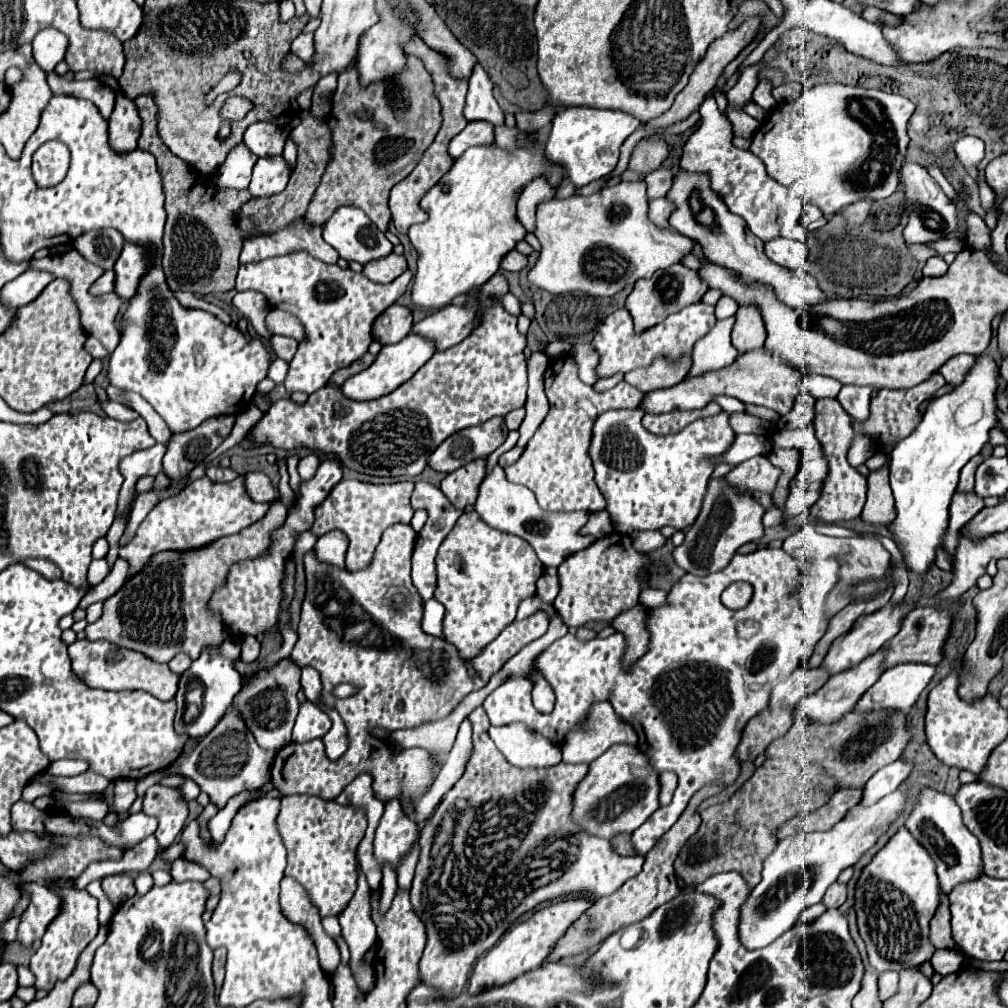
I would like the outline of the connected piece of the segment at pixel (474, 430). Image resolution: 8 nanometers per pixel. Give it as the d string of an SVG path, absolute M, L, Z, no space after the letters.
M494 417L478 427L468 427L466 431L458 431L458 435L450 435L450 439L432 453L428 465L440 473L452 473L478 457L488 457L506 441L506 435L504 419Z

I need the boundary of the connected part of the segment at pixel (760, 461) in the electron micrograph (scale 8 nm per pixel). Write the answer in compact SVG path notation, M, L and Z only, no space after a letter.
M758 455L736 465L736 469L726 475L726 481L738 487L746 487L750 491L772 493L778 483L778 477L780 469L774 467L764 455Z

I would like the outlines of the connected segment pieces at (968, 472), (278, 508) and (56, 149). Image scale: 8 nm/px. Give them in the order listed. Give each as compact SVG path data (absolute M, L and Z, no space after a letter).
M976 455L976 457L972 457L968 463L966 463L966 467L962 469L962 473L960 473L960 483L958 483L958 491L968 491L968 493L974 493L974 471L976 471L976 467L982 463L984 459L982 459L982 455Z
M276 501L258 523L236 535L226 535L196 551L166 551L154 555L142 573L134 575L116 595L104 601L102 617L86 627L88 639L106 639L120 647L140 651L156 663L168 663L180 651L198 659L206 647L222 645L222 623L208 611L208 599L212 591L224 583L226 573L234 563L260 557L268 551L270 533L278 529L284 519L286 507L282 501Z
M60 141L44 143L32 159L32 173L40 187L58 185L70 167L70 151Z

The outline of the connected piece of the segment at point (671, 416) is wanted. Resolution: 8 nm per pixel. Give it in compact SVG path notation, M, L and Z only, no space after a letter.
M708 403L708 407L704 409L694 409L694 411L670 411L670 413L662 413L662 415L652 415L646 413L642 419L642 425L656 433L656 435L670 435L670 433L678 433L682 431L688 423L692 423L700 418L716 415L721 412L721 407L715 403Z

